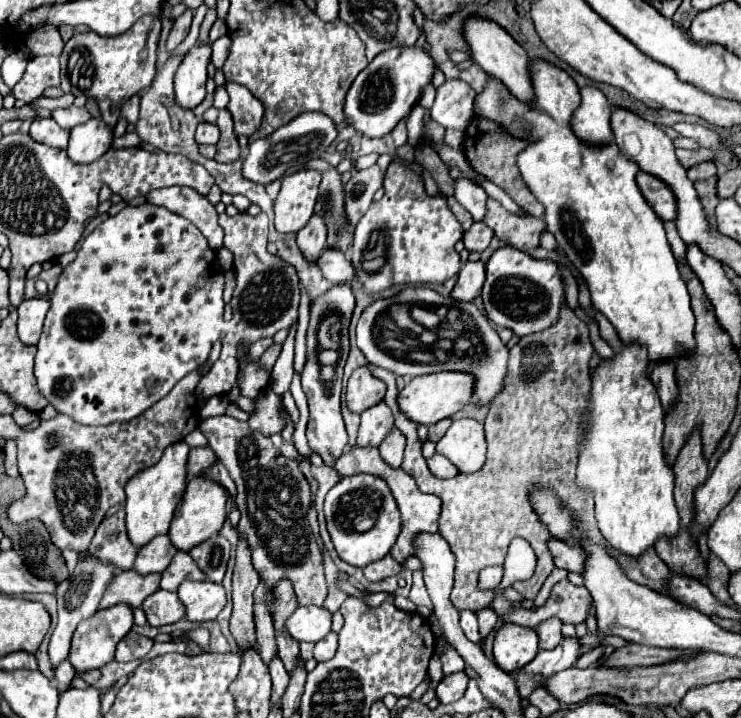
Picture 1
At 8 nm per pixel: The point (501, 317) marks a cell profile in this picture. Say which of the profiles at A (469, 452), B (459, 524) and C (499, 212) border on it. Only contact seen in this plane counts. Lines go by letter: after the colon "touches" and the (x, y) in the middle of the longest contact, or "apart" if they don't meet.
A: apart
B: touches (548, 326)
C: touches (517, 247)

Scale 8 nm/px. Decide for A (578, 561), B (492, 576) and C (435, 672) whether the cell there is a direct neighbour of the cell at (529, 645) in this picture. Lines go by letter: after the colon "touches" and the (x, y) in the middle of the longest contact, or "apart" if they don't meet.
A: apart
B: apart
C: apart

